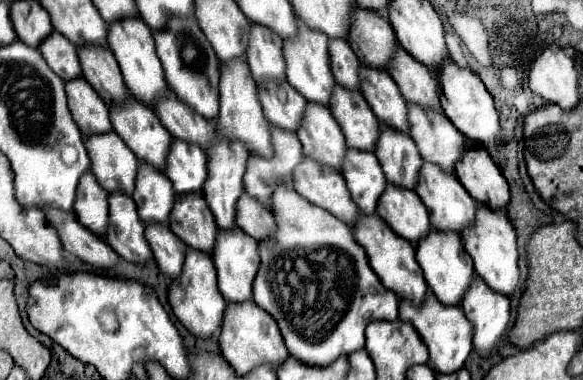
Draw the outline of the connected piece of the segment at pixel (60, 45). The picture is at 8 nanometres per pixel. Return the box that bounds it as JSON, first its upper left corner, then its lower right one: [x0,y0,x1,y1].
[39,31,83,81]

